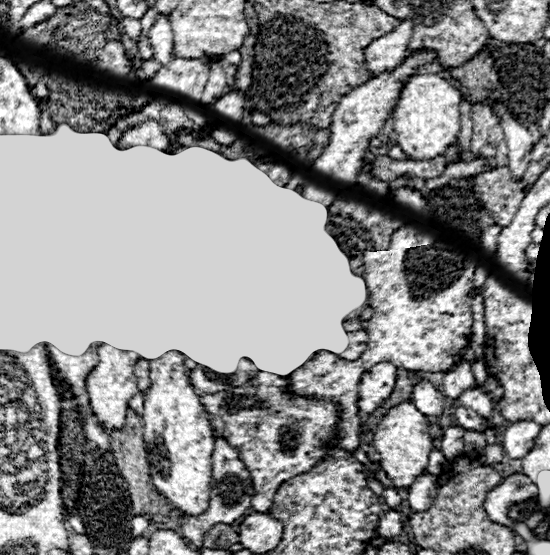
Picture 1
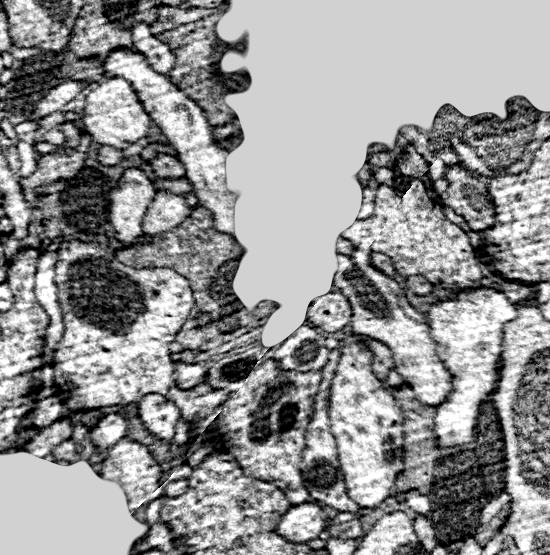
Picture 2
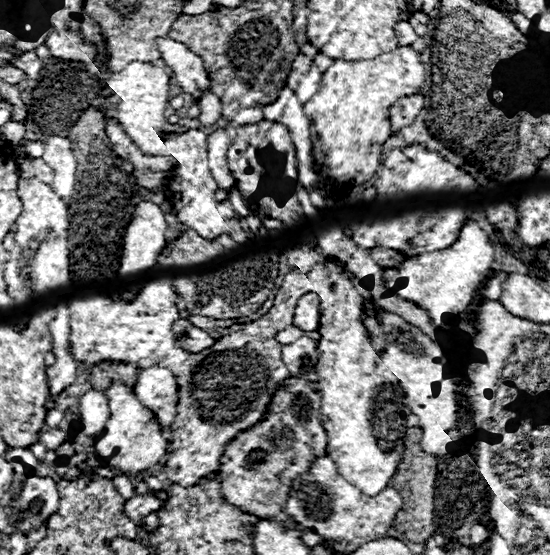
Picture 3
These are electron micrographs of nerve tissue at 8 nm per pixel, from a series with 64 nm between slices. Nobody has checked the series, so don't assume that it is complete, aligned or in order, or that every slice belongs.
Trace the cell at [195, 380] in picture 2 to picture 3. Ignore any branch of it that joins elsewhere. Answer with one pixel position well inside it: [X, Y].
[195, 340]

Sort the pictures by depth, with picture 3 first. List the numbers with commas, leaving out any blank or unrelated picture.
3, 1, 2

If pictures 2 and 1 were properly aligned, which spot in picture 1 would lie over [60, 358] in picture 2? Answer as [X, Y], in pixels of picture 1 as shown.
[471, 320]

